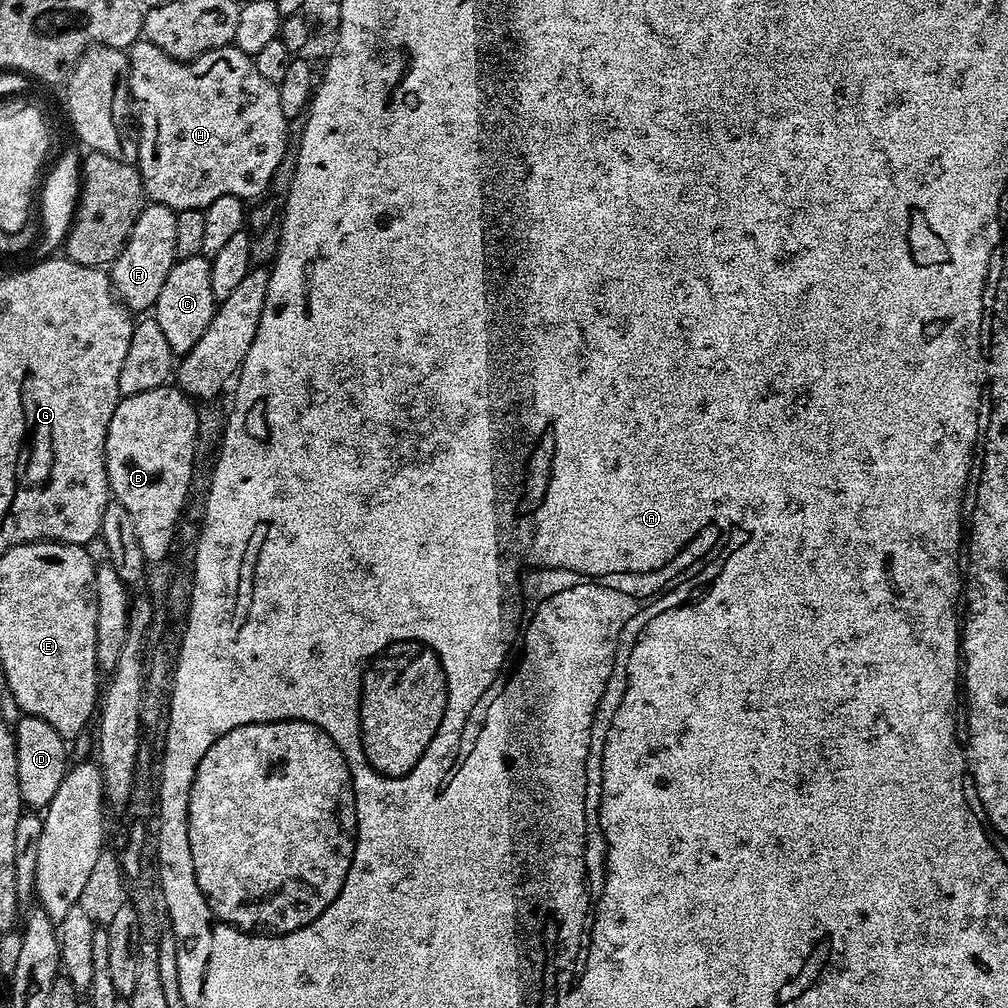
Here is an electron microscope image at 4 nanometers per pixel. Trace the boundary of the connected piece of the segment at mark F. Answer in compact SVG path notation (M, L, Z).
M145 203L119 258L110 265L112 291L116 293L120 303L133 313L140 314L143 308L151 309L155 305L162 290L162 282L166 282L166 274L170 274L172 265L177 261L174 250L175 221L176 212L165 204Z

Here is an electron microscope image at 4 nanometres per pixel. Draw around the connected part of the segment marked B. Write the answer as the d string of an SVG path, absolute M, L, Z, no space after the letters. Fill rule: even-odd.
M165 386L123 397L110 418L104 447L108 486L115 500L126 506L126 510L130 510L130 518L134 518L134 530L138 530L138 546L142 546L145 561L168 559L168 553L172 551L176 540L176 527L182 524L188 483L192 481L196 458L197 411L197 405L179 387Z

